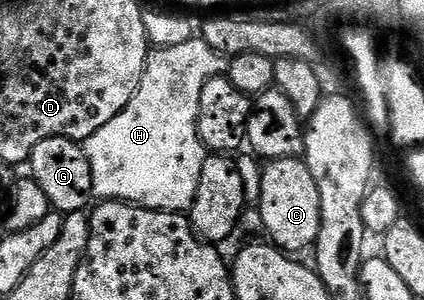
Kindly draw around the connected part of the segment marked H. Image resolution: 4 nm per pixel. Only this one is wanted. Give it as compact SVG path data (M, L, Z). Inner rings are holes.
M195 39L186 43L176 43L174 47L164 47L163 49L154 47L146 56L146 70L140 79L140 87L136 95L132 95L132 103L124 107L120 115L112 119L112 123L104 123L100 131L93 133L84 142L84 148L88 155L88 163L92 163L92 187L95 198L107 201L129 201L131 205L142 205L145 209L163 209L166 213L182 213L189 210L190 205L196 199L196 187L200 187L200 171L204 167L208 150L203 145L198 134L198 112L200 111L200 91L204 91L204 83L213 77L221 77L230 72L230 58L218 53L208 43L201 39Z

